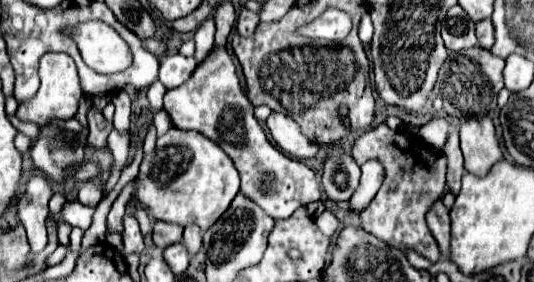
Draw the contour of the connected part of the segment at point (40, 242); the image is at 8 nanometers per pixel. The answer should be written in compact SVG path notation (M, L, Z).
M36 175L28 181L24 195L18 199L16 209L18 217L28 233L30 249L34 253L42 251L48 243L46 217L48 217L49 201L52 197L52 183L44 175Z

